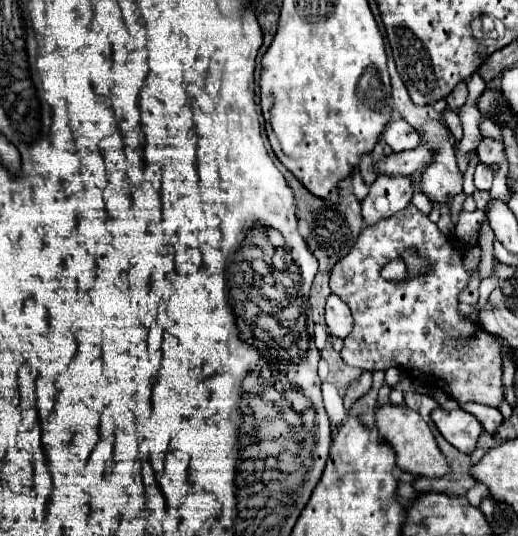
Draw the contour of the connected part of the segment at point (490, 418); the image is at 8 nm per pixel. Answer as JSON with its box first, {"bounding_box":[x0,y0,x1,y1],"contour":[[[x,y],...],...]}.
{"bounding_box":[460,404,502,434],"contour":[[[460,404],[460,408],[476,416],[478,422],[484,426],[484,430],[490,434],[494,434],[494,428],[498,428],[502,422],[502,414],[496,408],[482,406],[482,404]]]}

